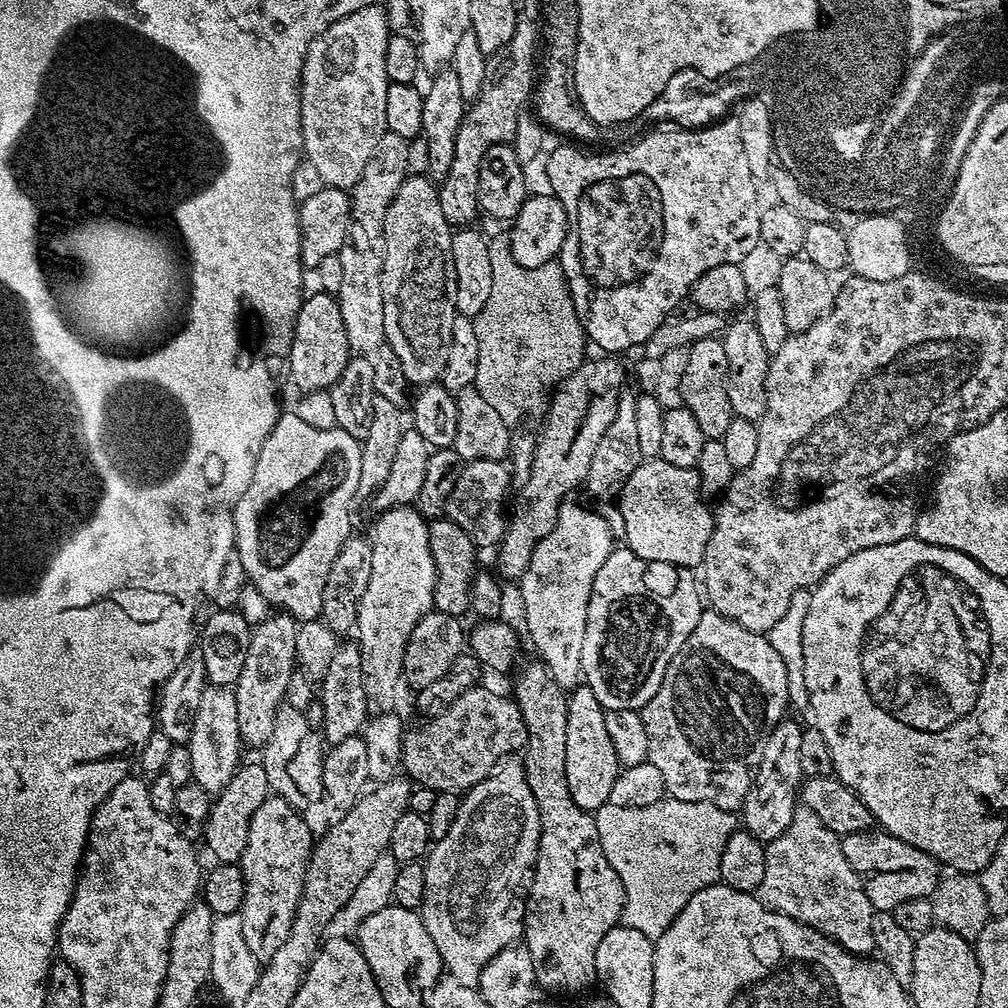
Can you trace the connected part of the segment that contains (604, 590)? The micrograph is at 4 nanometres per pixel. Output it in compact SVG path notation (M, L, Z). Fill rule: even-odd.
M626 546L617 547L606 558L606 562L602 562L602 570L598 570L598 578L594 578L594 586L590 590L590 606L586 610L582 680L586 687L594 690L594 698L602 702L605 710L639 712L646 706L646 702L650 702L650 698L654 698L658 686L662 686L666 666L670 666L674 654L682 650L686 638L694 634L698 618L706 611L701 585L697 577L695 580L692 576L695 575L691 568L638 558L638 554Z

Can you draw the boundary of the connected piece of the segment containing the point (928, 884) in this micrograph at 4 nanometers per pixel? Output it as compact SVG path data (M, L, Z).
M883 830L846 834L840 837L840 845L842 854L846 854L846 862L850 862L860 875L866 898L870 898L873 909L878 912L891 912L898 902L907 902L910 898L931 897L942 878L941 865L930 854Z

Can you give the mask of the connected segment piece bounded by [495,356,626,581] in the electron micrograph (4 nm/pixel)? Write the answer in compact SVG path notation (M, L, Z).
M614 356L587 359L578 370L555 385L546 424L532 450L528 478L513 499L508 529L495 553L495 571L501 579L515 581L524 575L538 542L548 537L557 524L560 506L569 497L567 495L587 481L594 452L602 435L613 424L620 405L620 388L626 372L617 360Z

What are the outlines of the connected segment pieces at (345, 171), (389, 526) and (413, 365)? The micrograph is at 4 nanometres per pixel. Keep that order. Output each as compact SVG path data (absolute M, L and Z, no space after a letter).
M374 2L362 10L354 10L354 14L346 14L346 18L334 22L321 36L314 38L314 42L310 42L310 46L308 47L308 53L304 59L304 69L300 75L300 142L303 155L314 164L323 183L329 188L352 189L358 182L362 170L366 170L366 162L370 162L370 158L374 154L378 142L384 137L384 133L388 131L386 98L390 81L386 74L386 46L388 45L389 35L390 31L388 29L385 9L379 3Z
M416 506L392 508L377 515L370 543L370 580L357 602L355 639L362 654L364 689L377 713L397 707L396 691L402 688L406 642L427 612L433 611L436 567L430 554L429 521Z
M409 175L394 194L384 223L382 318L384 338L402 364L407 383L435 384L446 368L454 330L458 282L452 257L453 225L442 214L439 187L427 175Z

